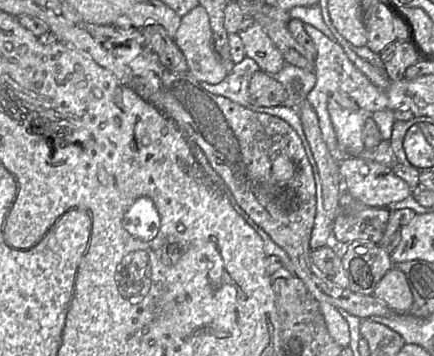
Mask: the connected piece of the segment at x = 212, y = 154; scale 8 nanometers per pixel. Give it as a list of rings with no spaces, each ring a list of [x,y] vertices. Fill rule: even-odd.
[[[166,71],[161,78],[161,87],[154,94],[153,103],[167,115],[183,132],[186,138],[200,148],[215,172],[225,181],[240,208],[289,256],[294,276],[300,278],[312,296],[319,303],[329,303],[344,315],[361,319],[371,316],[388,316],[394,311],[373,295],[362,295],[336,285],[312,262],[310,239],[317,211],[317,186],[313,167],[306,154],[300,136],[284,120],[267,114],[259,114],[242,107],[231,100],[206,91],[201,83],[188,73]],[[279,158],[290,160],[296,167],[296,174],[286,182],[274,177],[273,164]]]

